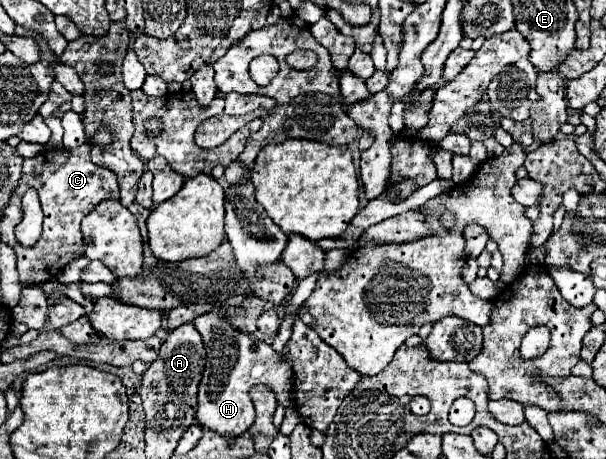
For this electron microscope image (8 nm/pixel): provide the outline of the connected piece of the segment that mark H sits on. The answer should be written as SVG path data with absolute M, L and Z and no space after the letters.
M214 307L212 313L206 313L206 315L200 315L200 319L194 319L194 327L204 339L206 361L208 361L200 379L198 407L194 413L194 419L200 427L214 431L226 437L228 441L234 441L244 431L248 431L256 419L254 405L250 401L248 391L252 385L258 385L258 383L272 387L282 407L294 405L292 403L294 375L292 375L290 363L282 361L280 355L270 345L256 341L254 335L246 335L230 327L222 307Z

